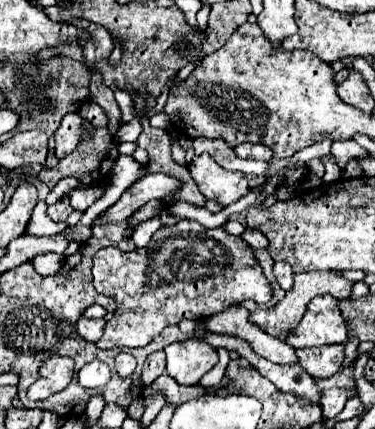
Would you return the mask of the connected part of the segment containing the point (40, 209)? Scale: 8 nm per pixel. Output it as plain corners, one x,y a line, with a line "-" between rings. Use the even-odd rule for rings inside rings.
41,200
41,202
35,206
35,210
33,210
31,222
29,222
29,226
27,226
27,234
35,234
35,236
57,234
57,232
61,232
61,230
65,230
65,228
69,226
67,221
59,222
59,224
51,222
45,212
47,212
47,204

